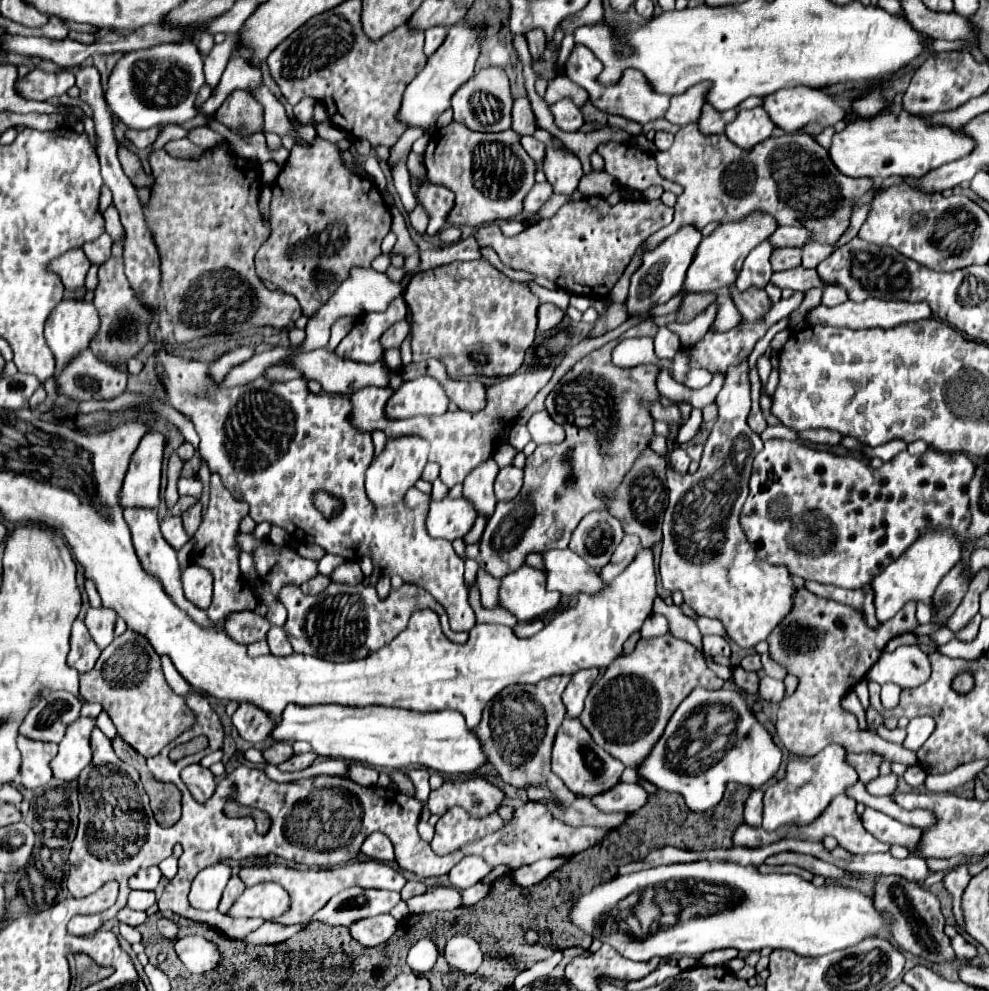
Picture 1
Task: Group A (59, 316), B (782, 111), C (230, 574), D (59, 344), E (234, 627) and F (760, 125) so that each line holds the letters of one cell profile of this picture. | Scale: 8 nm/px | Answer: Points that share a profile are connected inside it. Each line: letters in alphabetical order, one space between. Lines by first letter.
A D
B
C
E
F

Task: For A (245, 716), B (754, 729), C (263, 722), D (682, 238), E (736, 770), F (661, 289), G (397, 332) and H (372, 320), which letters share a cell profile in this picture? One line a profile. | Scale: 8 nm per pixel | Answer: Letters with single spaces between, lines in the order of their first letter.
A C
B E
D F
G
H

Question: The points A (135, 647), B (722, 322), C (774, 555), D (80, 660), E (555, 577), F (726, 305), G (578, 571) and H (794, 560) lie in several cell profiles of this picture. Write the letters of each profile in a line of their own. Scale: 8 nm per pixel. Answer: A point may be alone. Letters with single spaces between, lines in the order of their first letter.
A
B F
C H
D
E G

